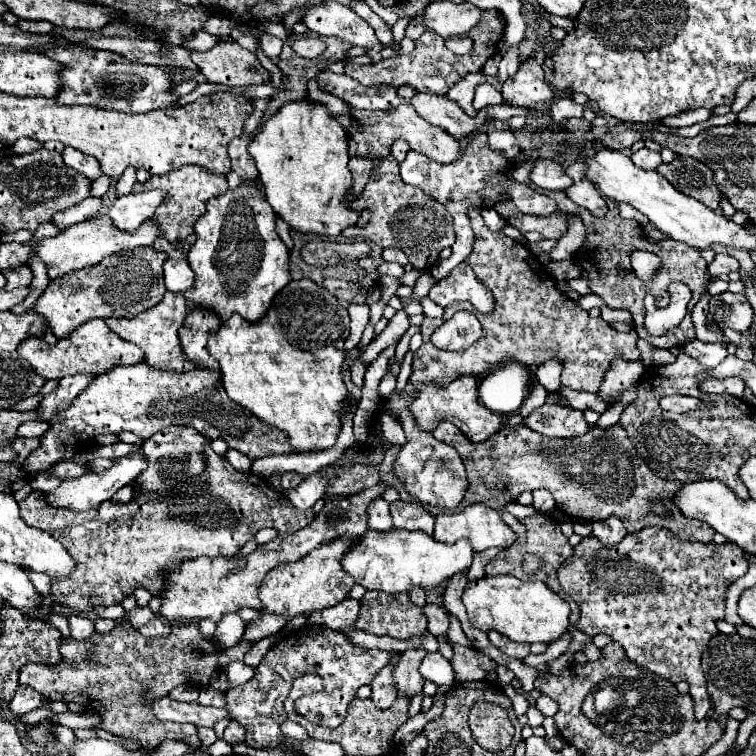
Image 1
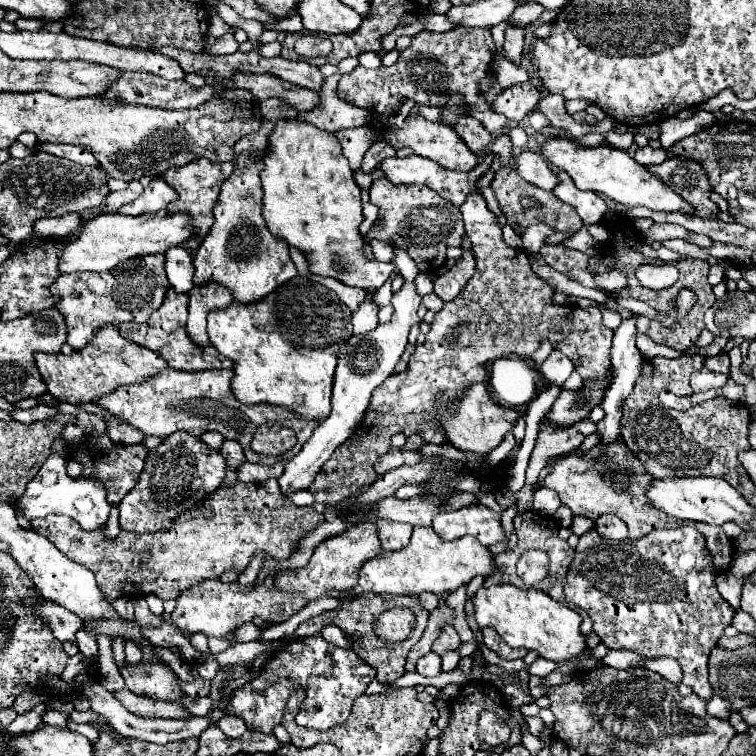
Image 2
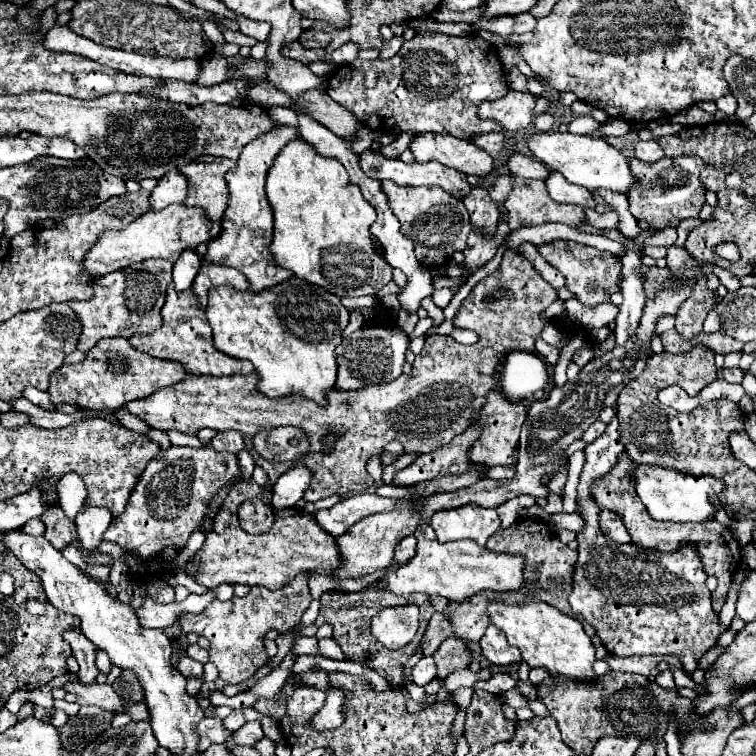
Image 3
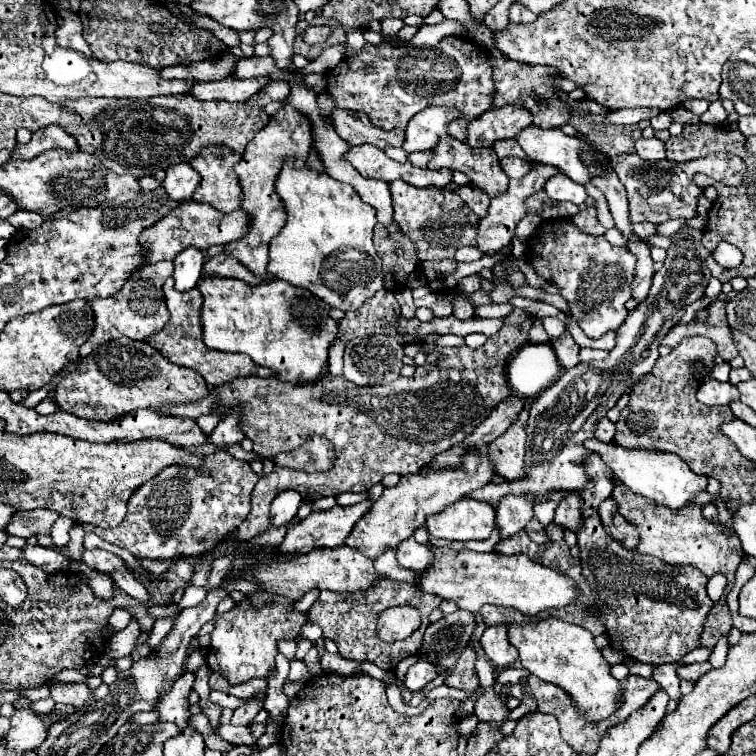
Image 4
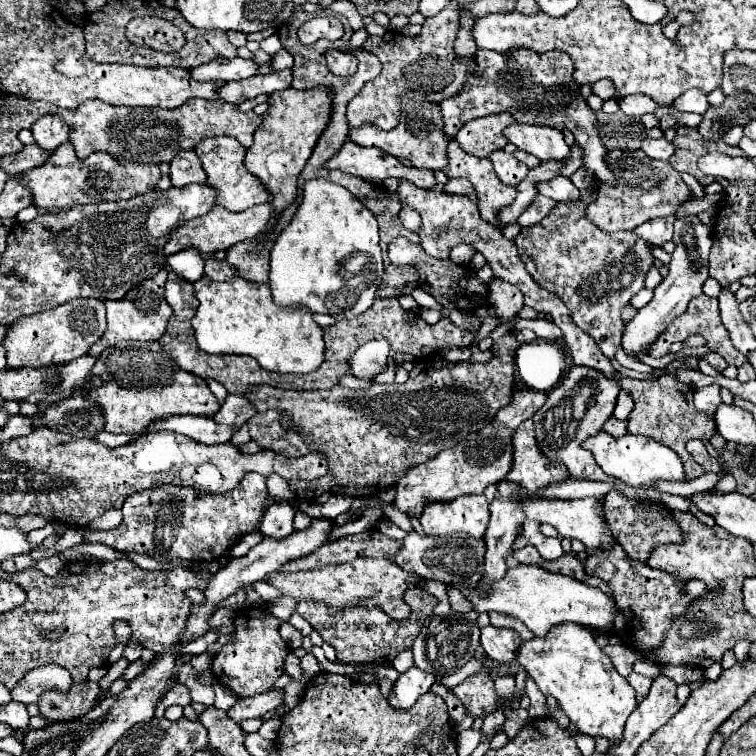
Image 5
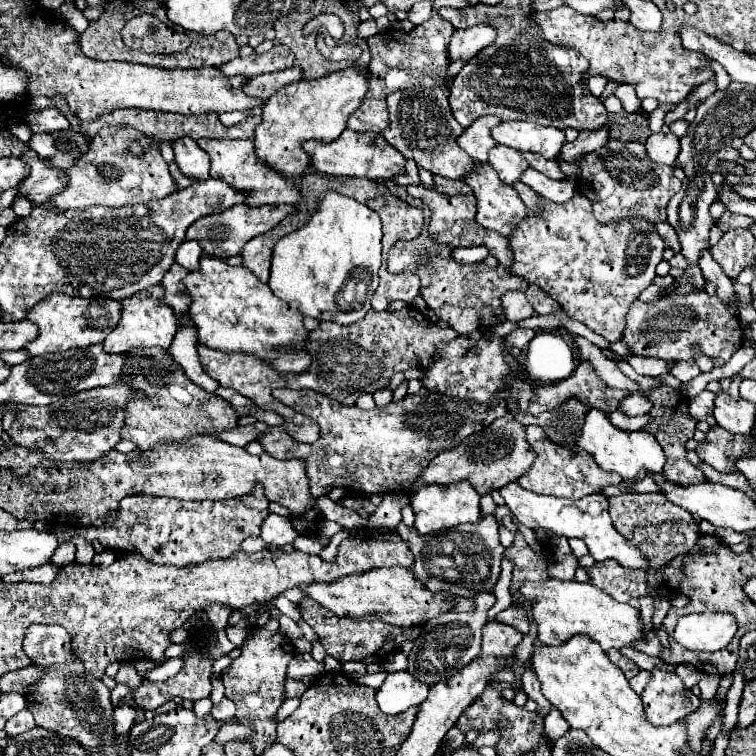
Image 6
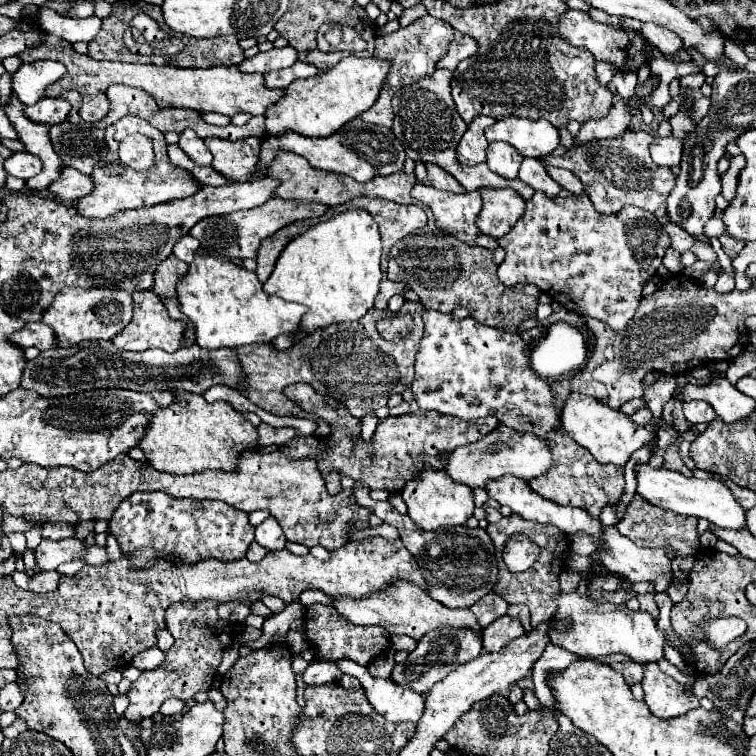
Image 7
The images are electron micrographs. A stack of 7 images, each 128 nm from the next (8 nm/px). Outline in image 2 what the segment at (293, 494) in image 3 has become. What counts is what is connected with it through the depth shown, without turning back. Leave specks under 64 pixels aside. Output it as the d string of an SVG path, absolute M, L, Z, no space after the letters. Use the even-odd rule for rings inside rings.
M396 248L396 258L392 260L392 264L400 270L404 280L408 280L408 282L404 282L402 290L392 296L392 306L394 306L392 320L386 322L384 326L374 328L372 332L368 332L364 336L352 336L346 342L346 346L340 350L336 376L334 376L334 390L332 390L332 412L330 412L328 420L324 420L324 424L320 424L314 430L310 440L304 442L302 450L292 460L286 462L284 474L278 478L282 494L290 494L290 492L308 488L312 484L314 476L320 472L322 464L332 456L332 452L356 432L356 428L360 426L364 412L370 404L372 390L376 386L380 386L392 374L394 366L398 364L400 356L406 350L406 344L408 344L406 338L408 338L410 328L420 322L420 318L416 316L416 310L418 310L422 298L416 294L416 288L414 288L414 278L418 274L418 268L416 268L414 260L402 248Z

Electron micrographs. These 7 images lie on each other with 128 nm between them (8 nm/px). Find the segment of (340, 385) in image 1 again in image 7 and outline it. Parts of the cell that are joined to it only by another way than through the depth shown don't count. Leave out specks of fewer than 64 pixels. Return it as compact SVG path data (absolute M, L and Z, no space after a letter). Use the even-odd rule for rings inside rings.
M196 254L188 274L178 282L178 302L180 310L192 320L196 328L196 344L200 348L234 348L242 344L254 344L254 342L272 342L280 334L292 334L300 326L300 318L306 312L304 306L296 302L280 300L278 296L270 296L264 292L262 284L258 282L254 272L248 272L234 260L224 260L216 256L200 256Z

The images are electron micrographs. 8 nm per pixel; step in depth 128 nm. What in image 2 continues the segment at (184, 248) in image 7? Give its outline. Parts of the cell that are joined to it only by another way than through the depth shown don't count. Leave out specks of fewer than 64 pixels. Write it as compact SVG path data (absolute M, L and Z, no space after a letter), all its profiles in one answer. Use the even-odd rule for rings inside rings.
M176 246L166 250L166 276L172 284L172 288L176 292L190 292L192 290L192 276L194 276L194 268L192 268L192 258L190 254Z

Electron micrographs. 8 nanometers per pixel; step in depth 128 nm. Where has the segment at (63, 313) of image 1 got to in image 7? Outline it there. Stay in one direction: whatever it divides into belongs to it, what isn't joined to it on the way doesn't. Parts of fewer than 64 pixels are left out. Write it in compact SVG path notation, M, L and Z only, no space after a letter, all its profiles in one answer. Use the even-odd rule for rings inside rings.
M152 290L134 292L132 298L134 298L134 316L132 316L130 324L122 332L118 332L110 342L118 350L132 350L132 352L144 352L148 348L162 348L166 352L178 350L186 326L182 322L176 322L176 320L172 320L168 316L166 306L162 304L162 300Z

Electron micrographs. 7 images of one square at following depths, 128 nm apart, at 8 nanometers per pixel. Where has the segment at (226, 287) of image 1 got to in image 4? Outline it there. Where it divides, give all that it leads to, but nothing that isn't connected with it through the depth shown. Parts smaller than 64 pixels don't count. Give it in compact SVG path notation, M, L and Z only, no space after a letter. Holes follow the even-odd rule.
M288 104L276 112L270 122L256 132L256 136L252 138L252 142L248 142L242 160L234 166L234 172L238 176L240 188L242 188L242 200L240 200L240 210L244 210L248 214L248 232L236 240L224 246L224 254L228 258L236 258L240 264L244 264L252 274L256 274L262 280L270 280L272 276L268 276L266 270L266 262L268 262L268 244L272 240L272 236L276 236L280 232L280 228L284 226L284 206L280 204L280 198L276 196L274 190L274 180L282 168L282 160L288 156L296 156L296 166L300 168L302 162L308 158L310 154L310 144L312 144L312 128L310 124L304 120L304 116L300 116L300 112L288 108Z

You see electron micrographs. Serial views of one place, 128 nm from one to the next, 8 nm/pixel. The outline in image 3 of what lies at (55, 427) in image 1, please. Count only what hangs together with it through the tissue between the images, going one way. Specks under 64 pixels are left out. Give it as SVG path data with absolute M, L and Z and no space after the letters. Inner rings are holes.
M504 250L500 266L472 288L452 320L454 328L474 330L478 342L464 346L450 336L428 336L422 352L412 364L412 374L402 374L392 382L348 392L348 396L340 396L332 390L326 408L318 406L314 400L268 400L256 392L258 378L254 374L186 374L184 380L160 388L146 398L126 402L122 408L156 430L176 428L184 434L198 434L202 428L214 428L218 432L236 430L244 434L246 450L254 456L256 466L270 476L270 484L290 466L280 466L280 462L268 462L256 456L252 436L260 428L296 426L306 434L310 452L314 452L314 462L304 462L314 472L314 480L306 490L306 502L316 502L332 494L352 496L372 486L374 480L366 474L366 462L382 454L386 442L400 440L406 452L424 454L448 444L454 436L464 432L484 406L484 396L494 390L492 376L502 358L516 348L534 348L536 338L548 324L542 312L554 298L556 290L536 274L534 266L522 254ZM498 290L504 290L502 298L496 298ZM484 298L492 300L488 302ZM324 432L344 432L344 438L340 438L340 444L332 448L328 456L320 456L320 436L324 436Z

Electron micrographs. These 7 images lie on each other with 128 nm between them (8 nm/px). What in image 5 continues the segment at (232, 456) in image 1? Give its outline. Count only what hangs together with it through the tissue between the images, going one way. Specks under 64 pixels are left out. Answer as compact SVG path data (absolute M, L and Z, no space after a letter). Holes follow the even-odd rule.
M228 394L224 406L216 412L214 422L216 424L228 424L234 428L240 428L250 416L256 414L256 408L244 398L244 396L236 396L236 394Z

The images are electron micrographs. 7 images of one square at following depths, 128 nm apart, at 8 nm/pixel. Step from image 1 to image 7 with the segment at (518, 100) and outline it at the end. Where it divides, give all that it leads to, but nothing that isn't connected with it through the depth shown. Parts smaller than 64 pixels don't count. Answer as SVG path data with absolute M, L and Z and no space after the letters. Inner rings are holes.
M476 116L468 130L464 132L460 144L458 144L458 160L462 164L480 164L486 160L486 148L488 140L484 136L484 130L492 126L496 120L492 116Z

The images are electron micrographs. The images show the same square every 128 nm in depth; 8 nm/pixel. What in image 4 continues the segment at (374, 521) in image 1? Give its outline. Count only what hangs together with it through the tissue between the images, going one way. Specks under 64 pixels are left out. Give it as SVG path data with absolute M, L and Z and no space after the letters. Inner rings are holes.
M408 538L400 542L400 548L396 550L396 558L402 568L420 572L432 562L432 552L426 546L418 544L414 538Z

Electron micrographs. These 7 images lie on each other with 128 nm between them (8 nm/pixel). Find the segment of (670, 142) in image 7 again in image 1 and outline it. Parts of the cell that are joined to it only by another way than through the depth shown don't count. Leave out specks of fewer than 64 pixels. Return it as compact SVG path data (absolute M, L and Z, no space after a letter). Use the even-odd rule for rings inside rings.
M642 148L642 150L638 150L638 152L632 154L632 162L638 168L644 168L644 170L656 170L658 164L662 162L662 158L660 158L658 152L650 152L648 148Z

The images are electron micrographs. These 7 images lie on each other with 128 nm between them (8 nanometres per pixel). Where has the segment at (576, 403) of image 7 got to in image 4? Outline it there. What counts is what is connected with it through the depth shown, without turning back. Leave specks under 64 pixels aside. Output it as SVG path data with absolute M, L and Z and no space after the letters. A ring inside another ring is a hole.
M586 440L584 446L588 450L594 450L602 456L602 460L612 468L612 472L616 474L616 478L630 488L634 494L640 494L652 502L656 502L658 506L670 508L672 512L680 512L682 508L694 504L694 498L706 490L708 486L708 478L694 474L686 462L682 462L676 454L670 452L644 452L644 450L626 450L620 448L614 442L600 442L600 440Z

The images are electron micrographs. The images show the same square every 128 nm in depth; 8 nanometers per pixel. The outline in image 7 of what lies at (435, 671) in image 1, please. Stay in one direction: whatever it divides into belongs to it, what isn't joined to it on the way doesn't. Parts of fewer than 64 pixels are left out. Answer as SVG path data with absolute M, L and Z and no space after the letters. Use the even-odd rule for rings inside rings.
M336 660L334 662L344 674L350 674L360 680L370 704L376 712L380 712L388 722L416 722L420 720L420 712L424 710L424 696L418 692L410 692L402 688L390 678L374 678L370 676L366 666L360 666L352 660Z

